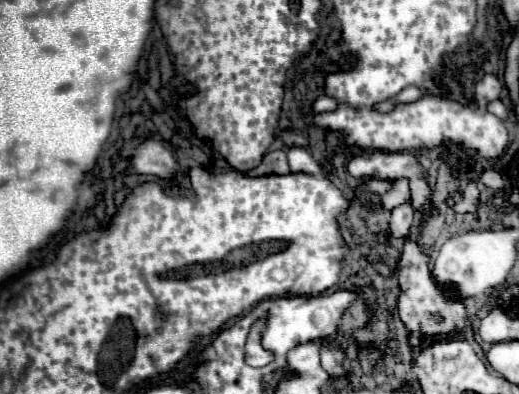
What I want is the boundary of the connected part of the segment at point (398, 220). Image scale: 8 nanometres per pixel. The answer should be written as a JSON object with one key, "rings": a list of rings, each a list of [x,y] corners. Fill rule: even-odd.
{"rings":[[[409,203],[401,205],[401,207],[395,207],[391,211],[391,221],[389,221],[389,233],[391,233],[391,237],[405,239],[409,235],[409,231],[411,231],[413,221],[415,221],[413,207]]]}

